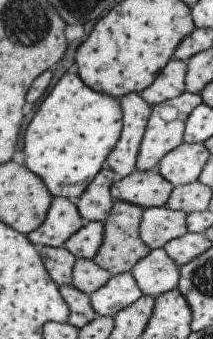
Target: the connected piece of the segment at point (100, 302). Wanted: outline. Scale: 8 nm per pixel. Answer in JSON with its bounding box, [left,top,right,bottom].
[88,273,142,317]

